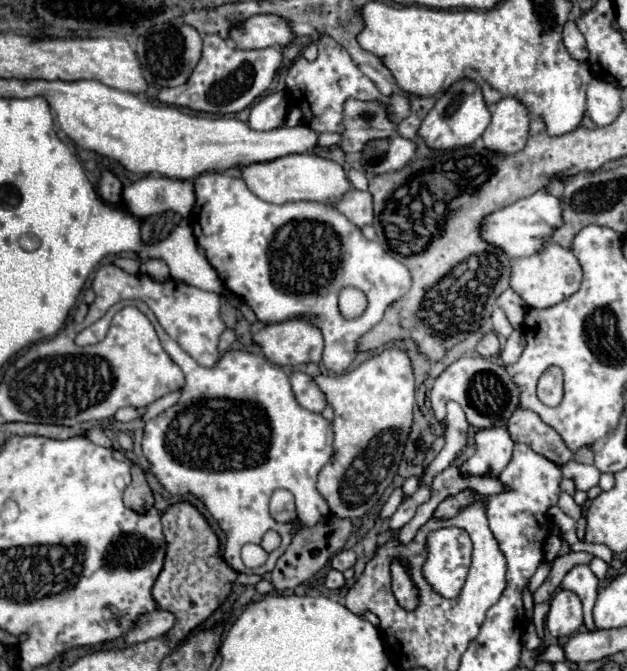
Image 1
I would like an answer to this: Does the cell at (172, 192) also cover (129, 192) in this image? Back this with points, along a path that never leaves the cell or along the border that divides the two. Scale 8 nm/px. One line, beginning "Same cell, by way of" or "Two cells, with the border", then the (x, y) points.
Same cell, by way of (168, 185)

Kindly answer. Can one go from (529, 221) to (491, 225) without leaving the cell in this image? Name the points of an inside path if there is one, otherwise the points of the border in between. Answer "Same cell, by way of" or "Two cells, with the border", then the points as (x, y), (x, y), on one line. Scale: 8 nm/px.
Same cell, by way of (512, 224)

